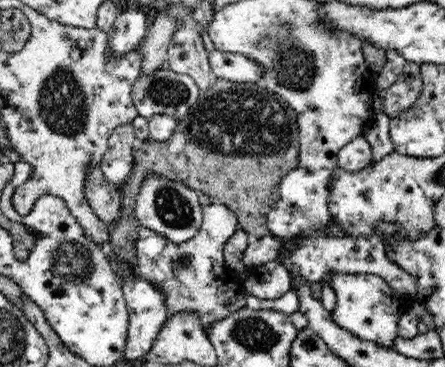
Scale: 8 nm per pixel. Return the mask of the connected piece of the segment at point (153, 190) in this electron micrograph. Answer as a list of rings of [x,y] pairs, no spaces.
[[[146,172],[140,192],[136,196],[135,214],[142,229],[157,232],[174,244],[182,244],[196,236],[203,221],[203,207],[200,205],[195,190],[163,176]]]

